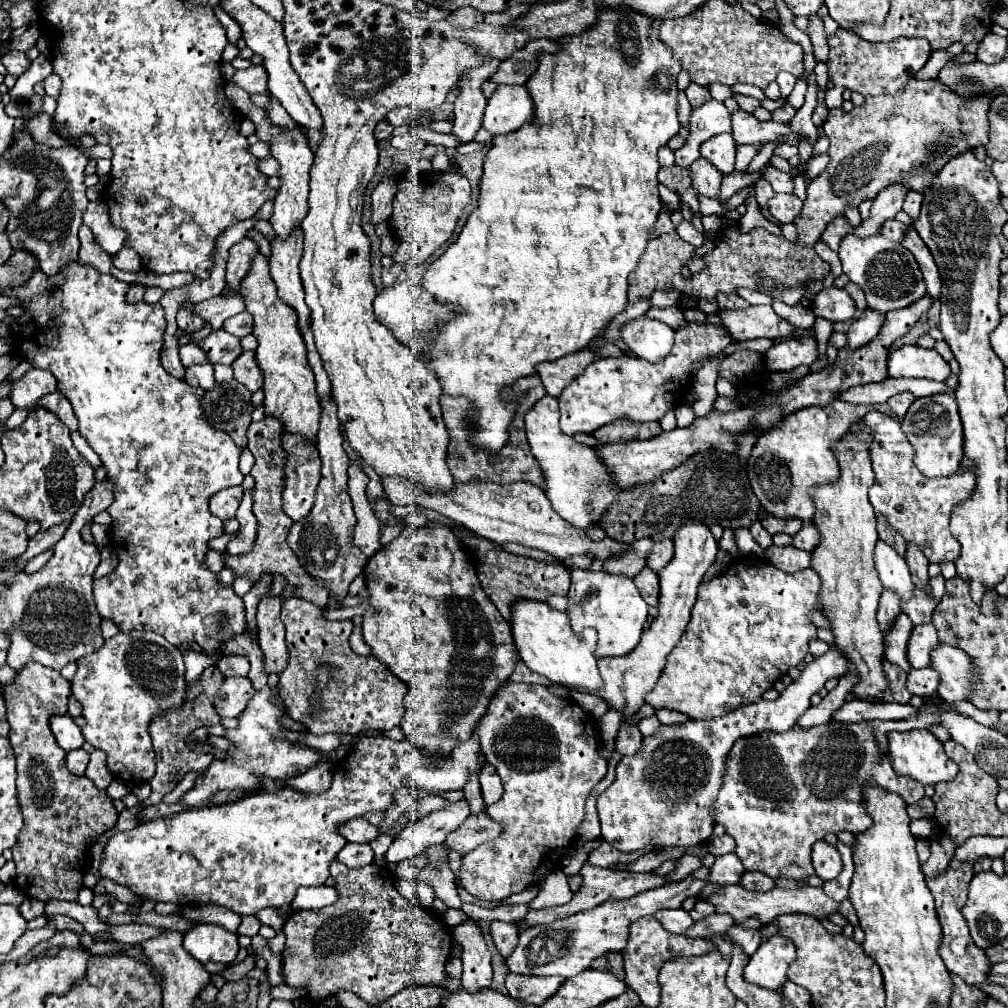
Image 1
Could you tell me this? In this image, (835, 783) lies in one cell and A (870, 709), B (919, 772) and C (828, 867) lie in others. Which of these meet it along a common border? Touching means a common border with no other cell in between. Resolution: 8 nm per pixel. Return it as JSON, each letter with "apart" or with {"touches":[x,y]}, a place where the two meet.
{"A":{"touches":[874,719]},"B":{"touches":[889,757]},"C":{"touches":[810,855]}}

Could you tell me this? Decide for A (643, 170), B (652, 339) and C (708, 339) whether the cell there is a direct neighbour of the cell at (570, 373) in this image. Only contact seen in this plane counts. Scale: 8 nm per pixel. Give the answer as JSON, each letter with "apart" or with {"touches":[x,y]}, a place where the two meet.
{"A":{"touches":[557,358]},"B":"apart","C":{"touches":[579,374]}}

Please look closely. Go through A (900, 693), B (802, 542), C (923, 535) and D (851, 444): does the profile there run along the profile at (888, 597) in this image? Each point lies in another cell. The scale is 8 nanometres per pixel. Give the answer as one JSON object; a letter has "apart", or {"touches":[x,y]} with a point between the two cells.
{"A":"apart","B":"apart","C":"apart","D":{"touches":[876,614]}}

